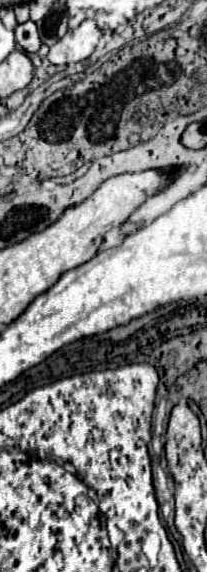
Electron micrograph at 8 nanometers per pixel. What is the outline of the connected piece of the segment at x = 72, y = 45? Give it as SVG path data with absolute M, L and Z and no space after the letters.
M83 21L77 29L69 29L49 49L47 59L53 65L71 65L71 63L85 61L93 53L99 37L101 31L97 29L97 25L93 25L93 21Z

